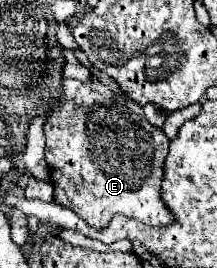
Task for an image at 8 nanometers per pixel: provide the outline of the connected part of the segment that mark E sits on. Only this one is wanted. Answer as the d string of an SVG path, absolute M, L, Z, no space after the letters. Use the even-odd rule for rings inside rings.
M92 77L92 81L88 83L64 79L64 99L60 107L56 107L56 111L46 119L44 137L46 137L44 157L50 167L50 175L56 189L54 201L72 209L84 221L90 221L92 227L102 229L116 213L122 213L126 217L132 217L154 227L174 223L172 213L168 211L160 197L164 159L168 155L170 141L162 133L162 129L156 129L148 123L148 119L142 113L142 107L136 105L134 101L128 101L124 93L114 95L96 77Z

